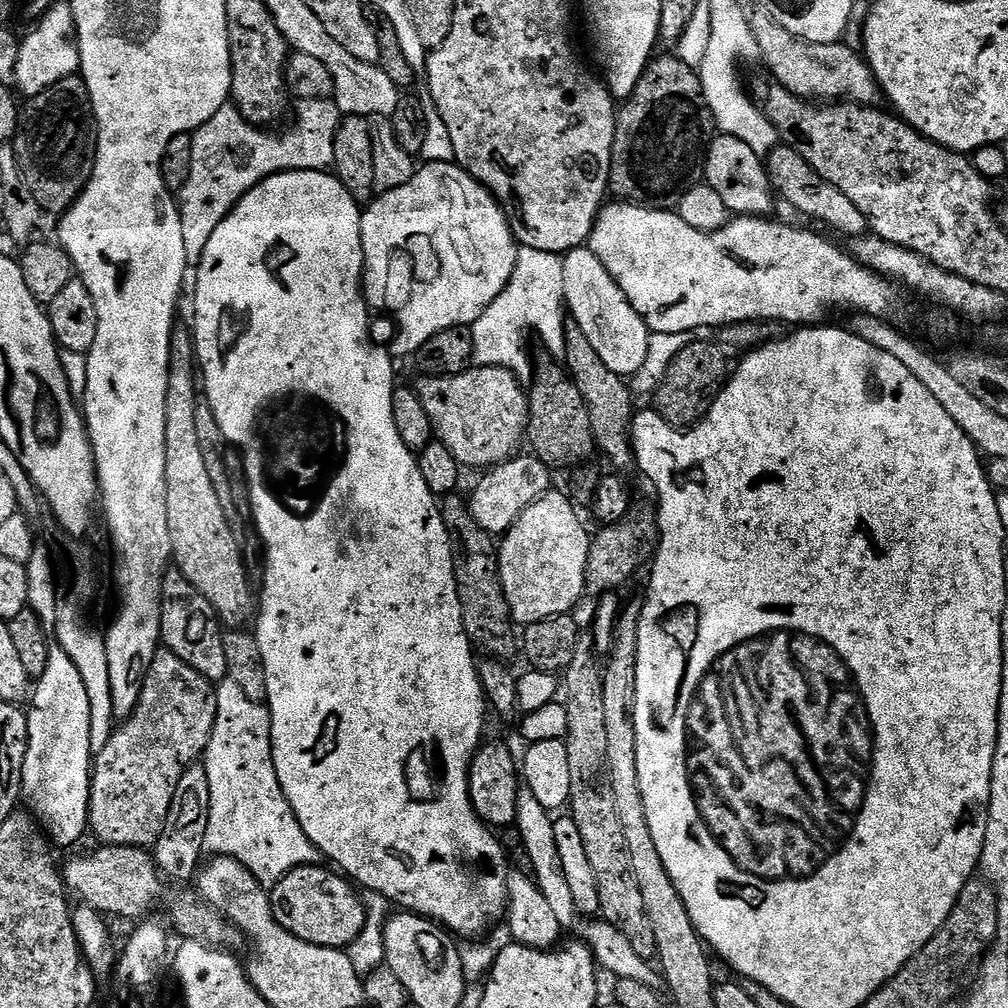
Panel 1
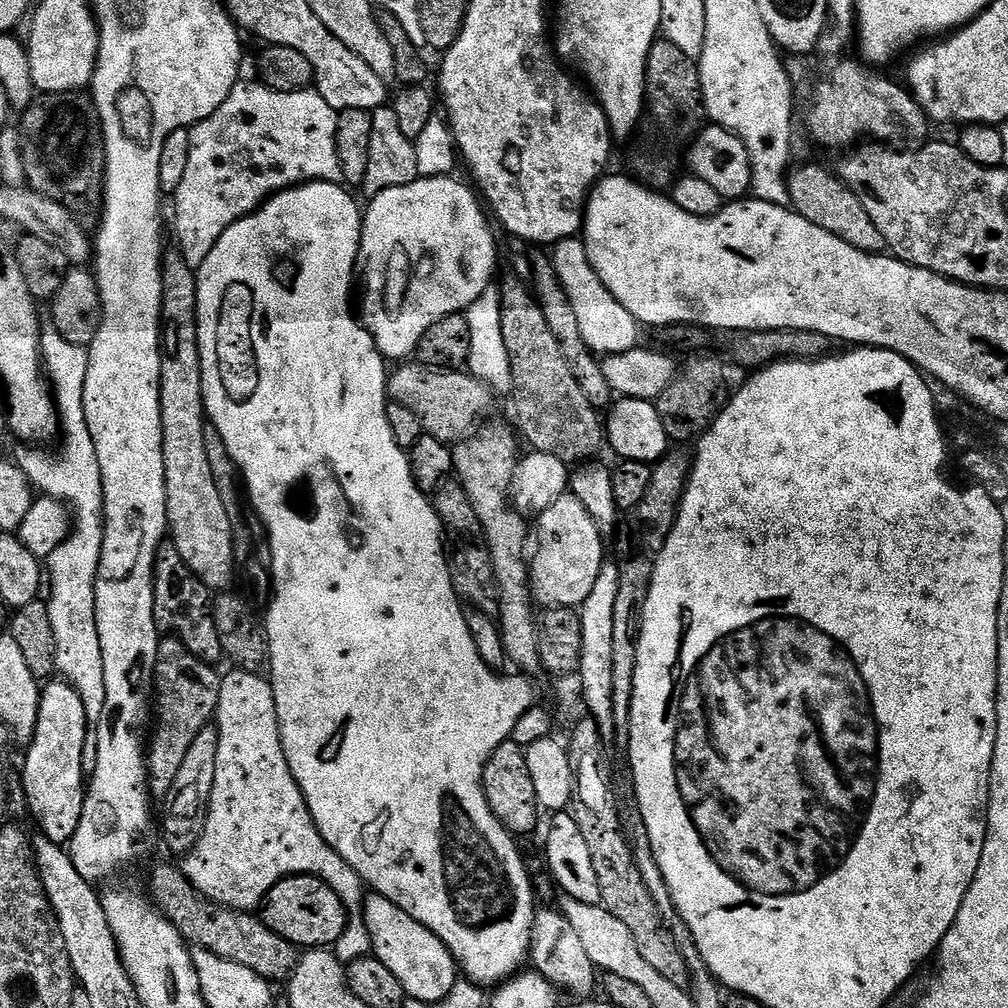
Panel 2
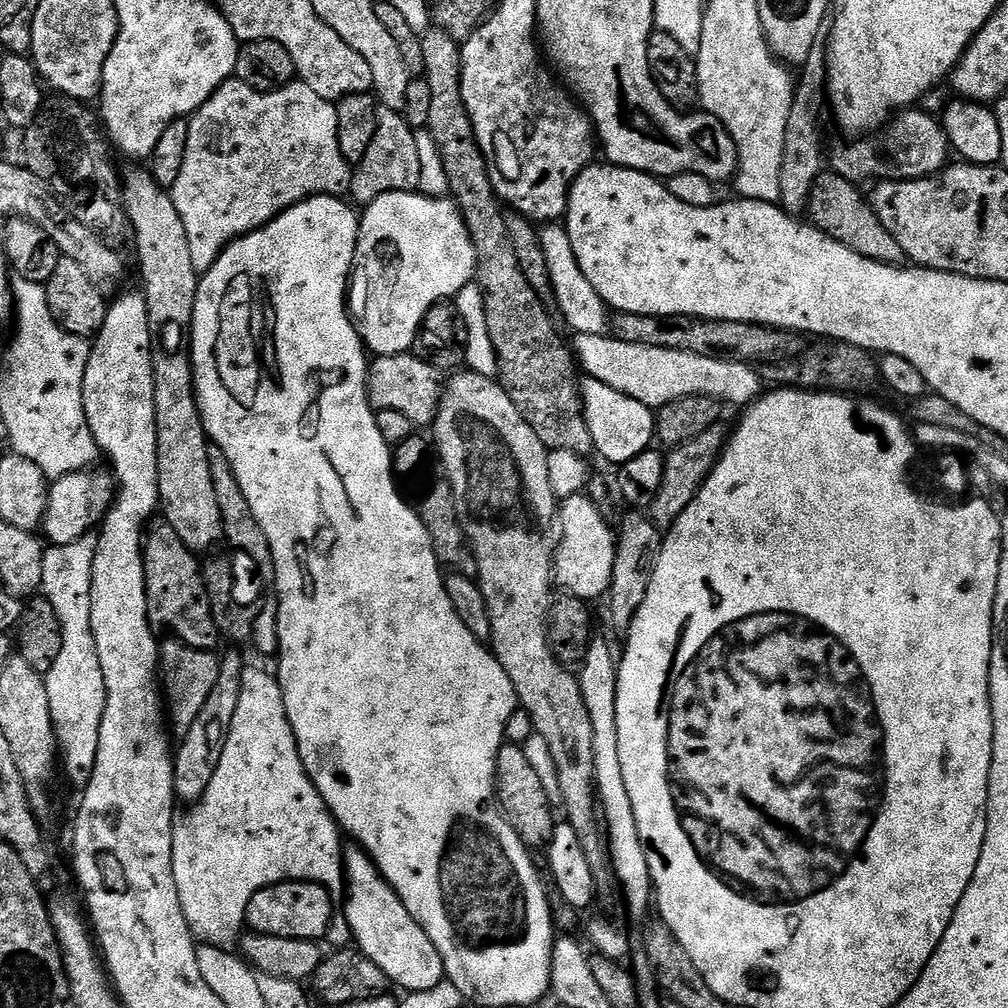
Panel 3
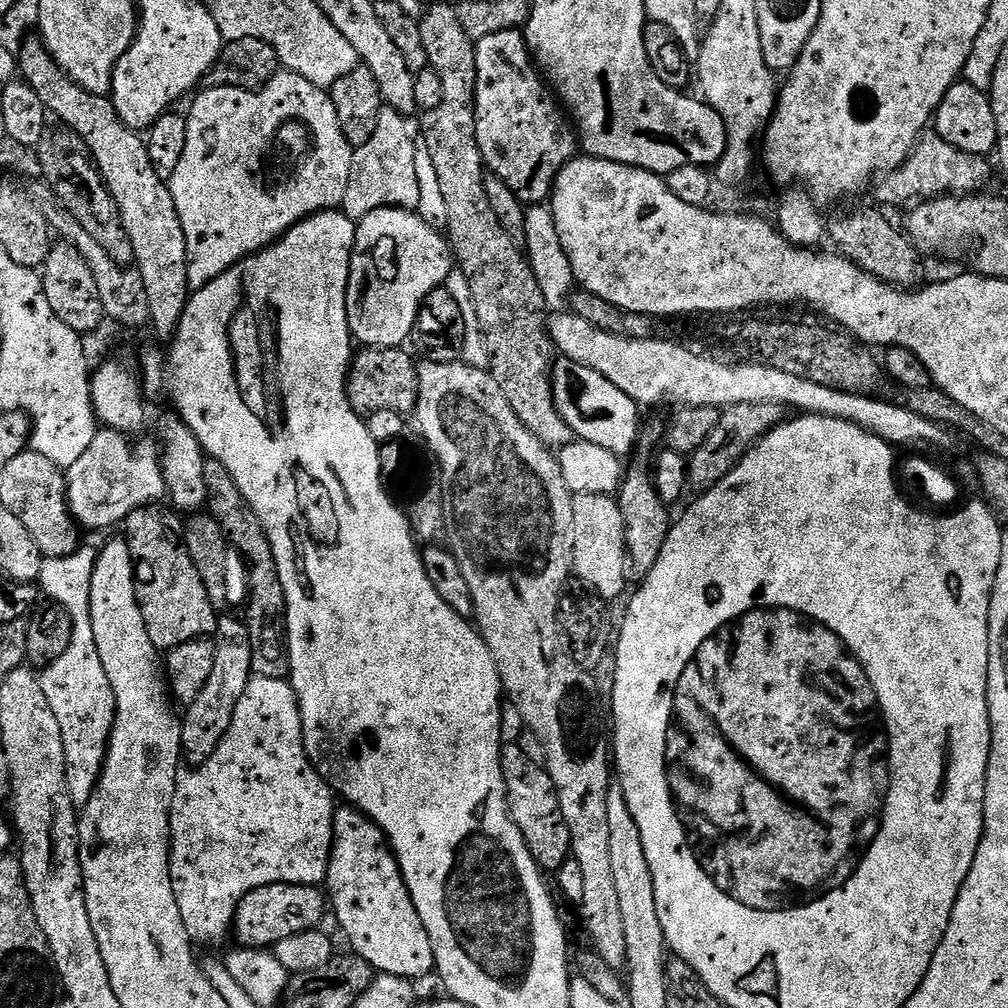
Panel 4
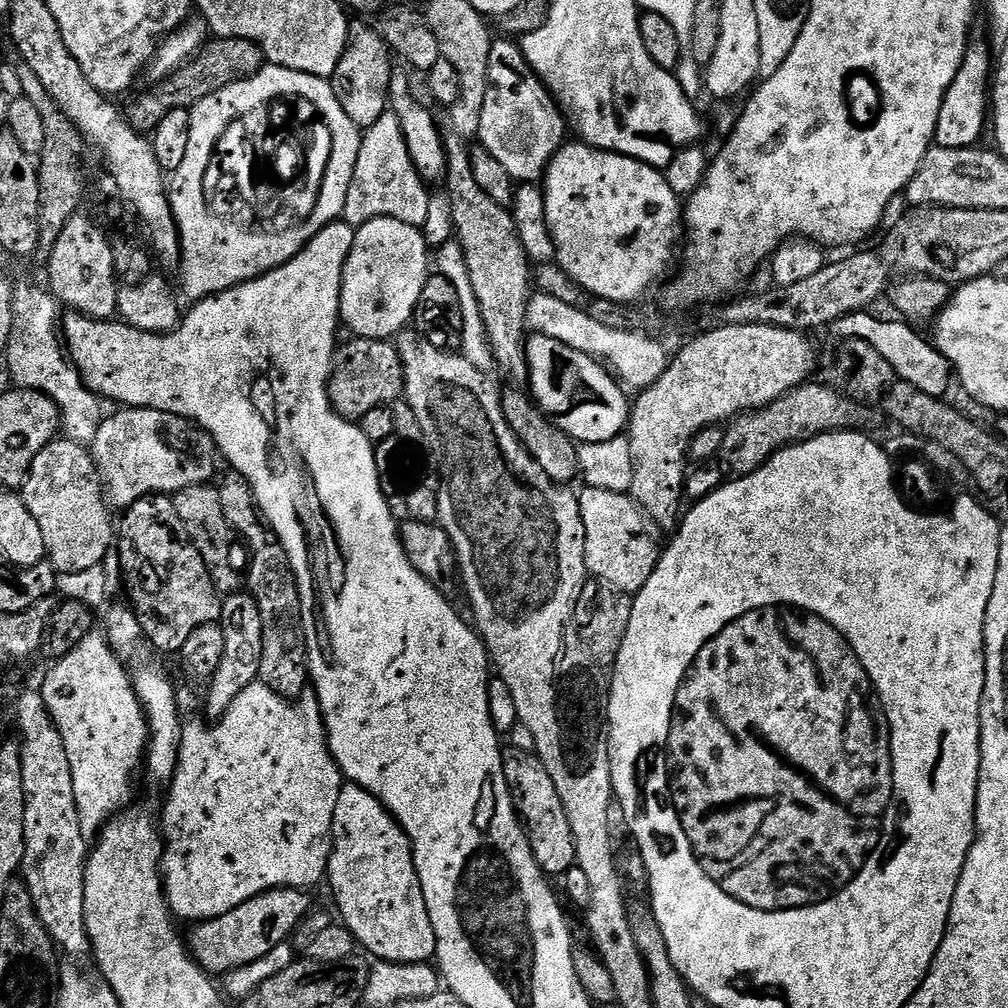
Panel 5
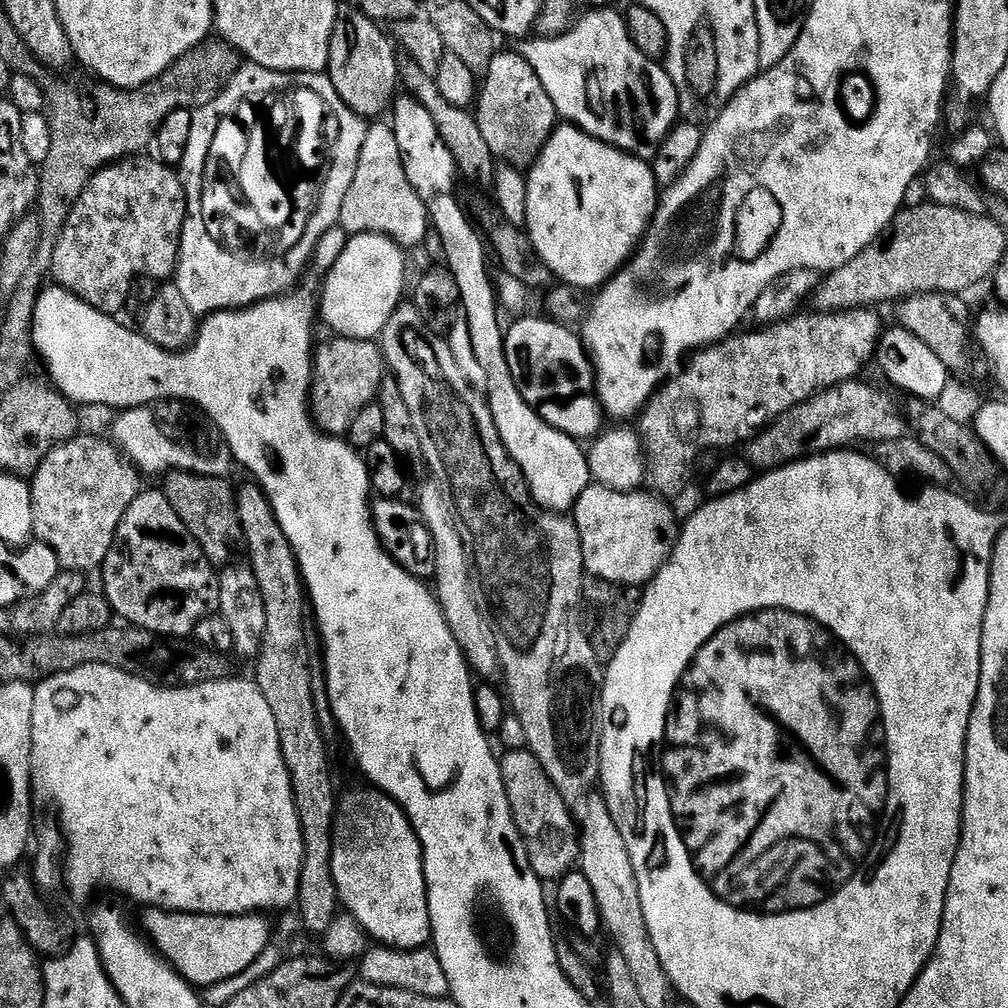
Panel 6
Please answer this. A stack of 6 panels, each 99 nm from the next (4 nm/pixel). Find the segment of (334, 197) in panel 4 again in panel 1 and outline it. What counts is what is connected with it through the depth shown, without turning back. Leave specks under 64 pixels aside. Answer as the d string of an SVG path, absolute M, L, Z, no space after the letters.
M335 99L301 100L295 105L296 121L285 132L265 130L263 127L248 123L234 106L226 106L210 118L202 127L197 128L192 136L192 161L190 162L190 178L186 178L184 187L178 193L178 207L182 218L182 239L186 245L186 258L189 265L199 265L202 254L206 250L206 242L214 230L218 230L218 222L234 210L234 206L254 186L258 186L266 178L279 172L293 170L328 170L334 162L334 134L340 125L342 113Z

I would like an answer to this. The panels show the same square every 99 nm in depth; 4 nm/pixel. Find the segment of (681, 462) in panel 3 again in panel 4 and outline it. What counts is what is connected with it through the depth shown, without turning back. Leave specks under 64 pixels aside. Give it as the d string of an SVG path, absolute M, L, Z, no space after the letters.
M742 402L741 404L730 404L723 409L718 418L718 426L714 426L710 438L706 438L706 442L702 442L702 446L698 446L698 450L693 452L686 460L686 484L689 489L693 488L693 493L699 494L713 488L719 480L726 478L726 474L730 474L730 470L734 470L734 466L739 462L748 451L759 442L764 435L783 424L786 419L786 409L783 404L771 404L770 402Z

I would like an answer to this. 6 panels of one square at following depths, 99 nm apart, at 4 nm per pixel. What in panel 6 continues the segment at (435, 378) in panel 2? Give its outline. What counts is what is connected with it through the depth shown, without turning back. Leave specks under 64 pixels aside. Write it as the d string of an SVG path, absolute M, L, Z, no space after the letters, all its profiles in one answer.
M337 338L320 344L312 361L312 390L310 411L317 428L329 436L343 437L350 430L350 422L362 406L373 403L384 384L386 365L379 343L371 340Z

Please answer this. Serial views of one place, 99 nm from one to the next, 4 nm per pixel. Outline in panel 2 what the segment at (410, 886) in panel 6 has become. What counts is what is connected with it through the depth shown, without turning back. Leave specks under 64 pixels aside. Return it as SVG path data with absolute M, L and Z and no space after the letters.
M369 895L362 905L367 939L372 941L371 955L385 964L398 978L405 997L424 1003L446 999L458 982L458 965L450 950L422 922L410 918L394 902L384 896Z

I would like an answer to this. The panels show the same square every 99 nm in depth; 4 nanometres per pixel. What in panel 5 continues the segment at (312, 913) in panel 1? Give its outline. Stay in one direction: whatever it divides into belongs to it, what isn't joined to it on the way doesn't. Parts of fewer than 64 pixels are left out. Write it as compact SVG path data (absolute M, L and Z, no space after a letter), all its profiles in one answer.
M296 886L271 888L218 918L199 921L193 927L196 929L186 936L192 959L209 974L229 974L248 963L258 962L274 947L285 943L288 935L303 922L308 912L308 896L304 892L307 891Z

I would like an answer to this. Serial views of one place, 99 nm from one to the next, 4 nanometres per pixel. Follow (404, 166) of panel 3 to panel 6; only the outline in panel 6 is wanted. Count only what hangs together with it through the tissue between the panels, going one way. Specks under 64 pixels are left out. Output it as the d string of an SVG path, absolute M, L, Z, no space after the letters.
M376 122L367 129L362 145L361 157L354 172L354 182L350 182L350 190L346 193L346 202L342 202L342 214L338 218L339 227L349 234L358 232L377 232L396 241L401 248L411 250L412 247L423 245L430 233L430 217L422 198L414 194L414 186L406 179L406 170L402 166L402 154L398 150L398 138L394 138L391 123Z

